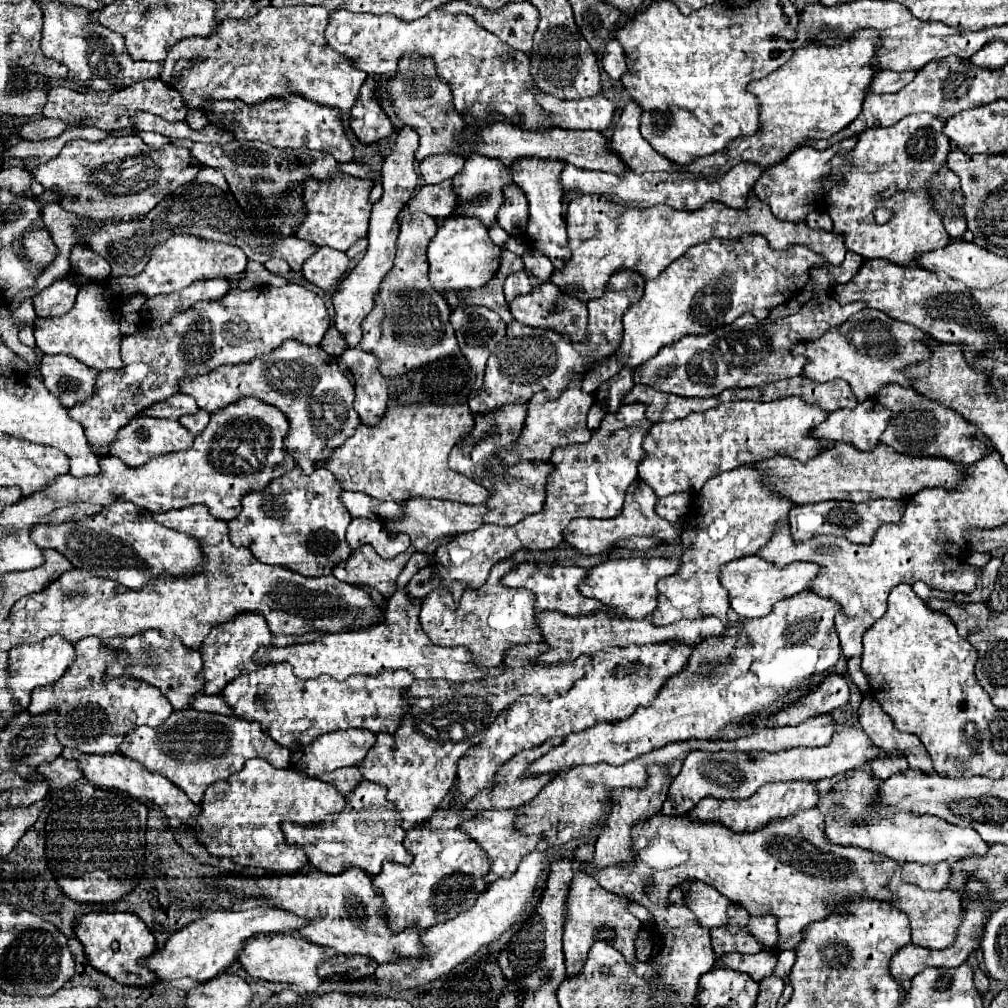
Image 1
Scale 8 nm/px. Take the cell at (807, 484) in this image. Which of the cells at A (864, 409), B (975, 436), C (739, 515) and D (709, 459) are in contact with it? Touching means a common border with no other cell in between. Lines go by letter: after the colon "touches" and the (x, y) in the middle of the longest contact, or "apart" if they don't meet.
A: touches (856, 446)
B: touches (923, 455)
C: touches (773, 489)
D: touches (791, 457)

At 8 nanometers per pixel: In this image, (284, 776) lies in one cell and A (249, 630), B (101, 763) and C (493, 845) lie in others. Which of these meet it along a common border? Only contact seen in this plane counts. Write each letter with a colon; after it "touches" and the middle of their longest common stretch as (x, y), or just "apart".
A: apart
B: touches (197, 815)
C: apart

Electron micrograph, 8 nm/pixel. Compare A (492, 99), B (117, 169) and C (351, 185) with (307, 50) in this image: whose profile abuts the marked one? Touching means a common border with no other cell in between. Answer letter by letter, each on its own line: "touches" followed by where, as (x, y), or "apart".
A: touches (338, 50)
B: apart
C: apart

